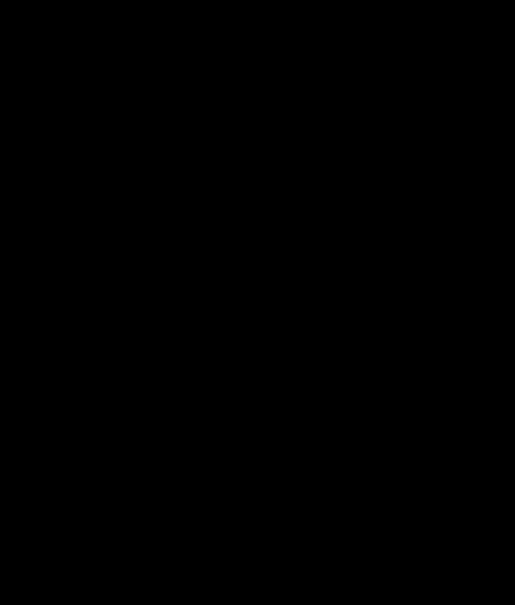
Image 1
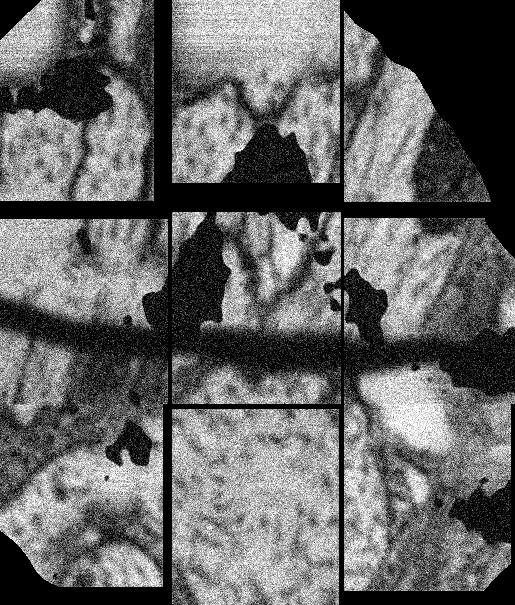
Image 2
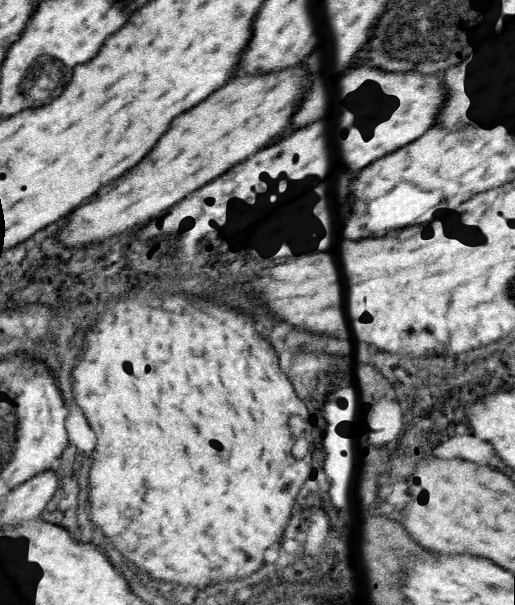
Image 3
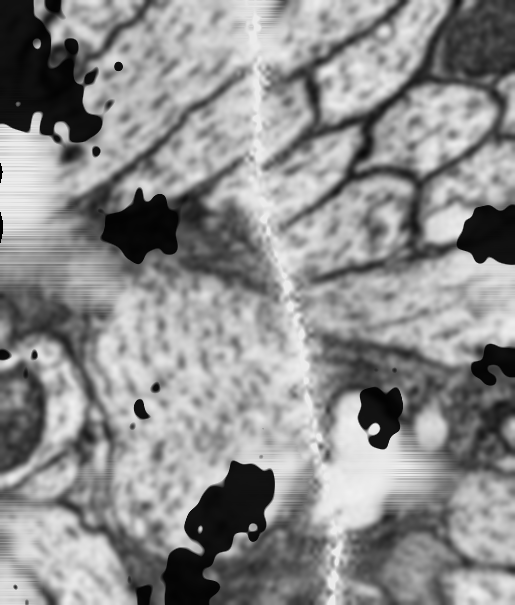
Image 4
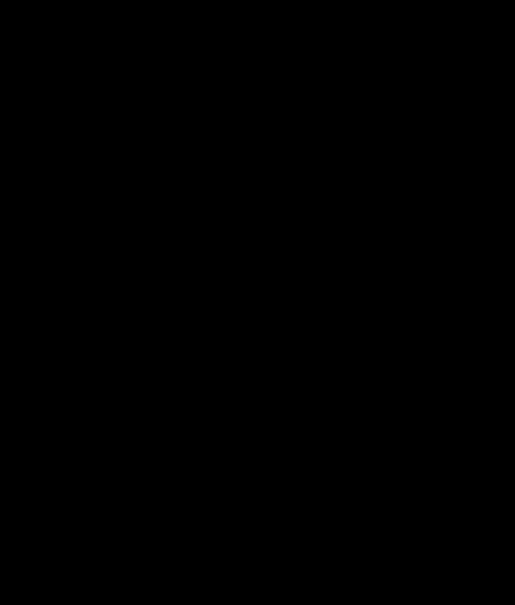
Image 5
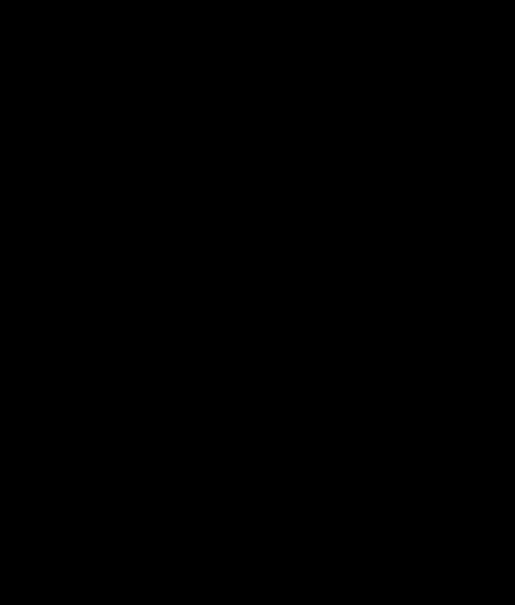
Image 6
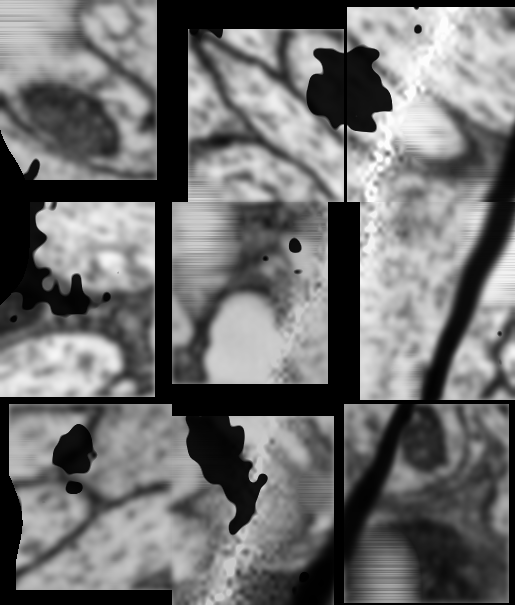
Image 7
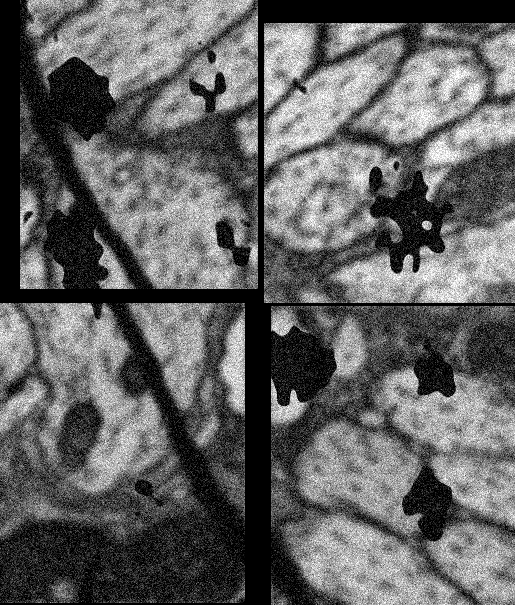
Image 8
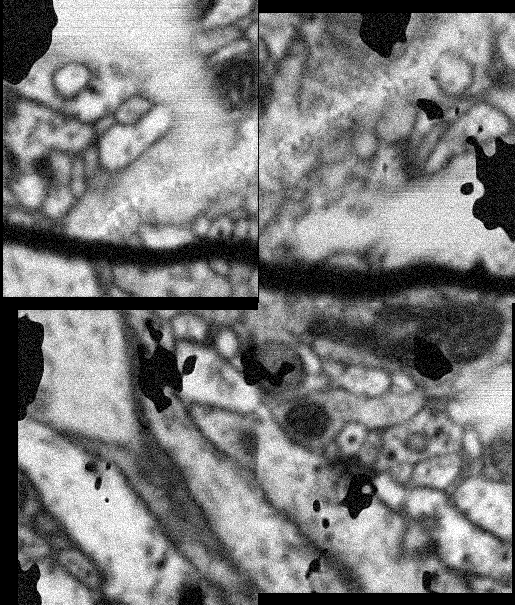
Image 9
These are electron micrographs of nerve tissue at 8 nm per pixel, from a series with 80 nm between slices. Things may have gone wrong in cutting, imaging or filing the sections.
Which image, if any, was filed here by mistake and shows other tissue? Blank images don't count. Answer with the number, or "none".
9

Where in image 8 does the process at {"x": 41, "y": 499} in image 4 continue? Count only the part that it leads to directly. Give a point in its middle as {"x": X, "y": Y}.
{"x": 8, "y": 416}

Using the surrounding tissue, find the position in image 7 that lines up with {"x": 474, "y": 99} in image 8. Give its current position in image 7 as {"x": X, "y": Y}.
{"x": 83, "y": 29}

